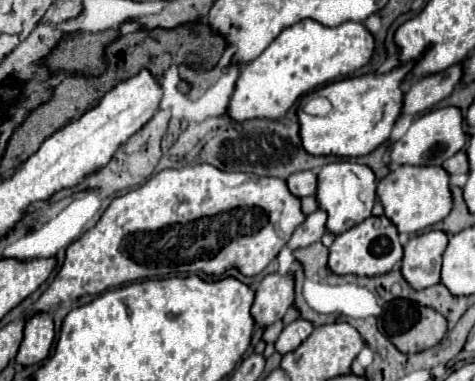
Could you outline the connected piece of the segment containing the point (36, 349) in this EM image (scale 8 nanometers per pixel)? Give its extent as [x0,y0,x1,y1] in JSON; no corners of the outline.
[16,313,54,365]

